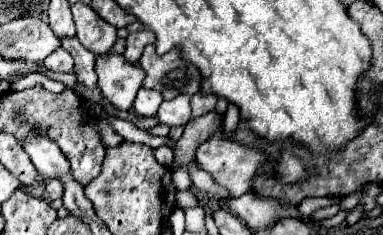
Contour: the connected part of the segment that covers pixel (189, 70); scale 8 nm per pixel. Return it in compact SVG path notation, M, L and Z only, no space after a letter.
M147 46L139 66L147 74L143 86L161 92L165 100L171 100L179 94L193 96L201 92L201 72L197 66L183 60L179 48L159 56L155 46Z

